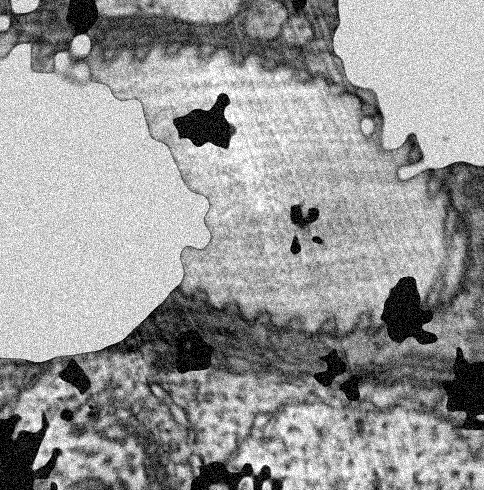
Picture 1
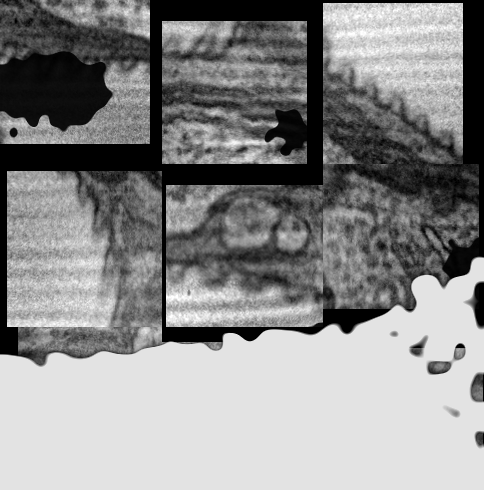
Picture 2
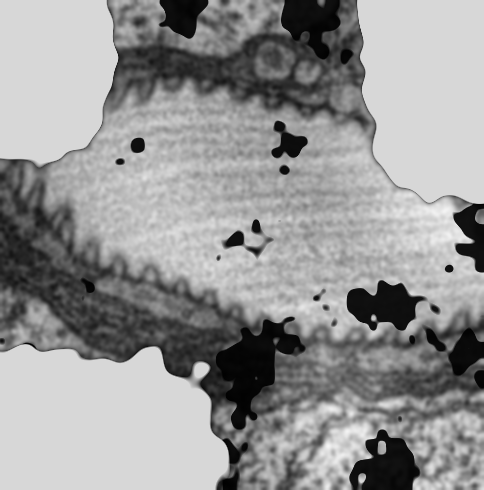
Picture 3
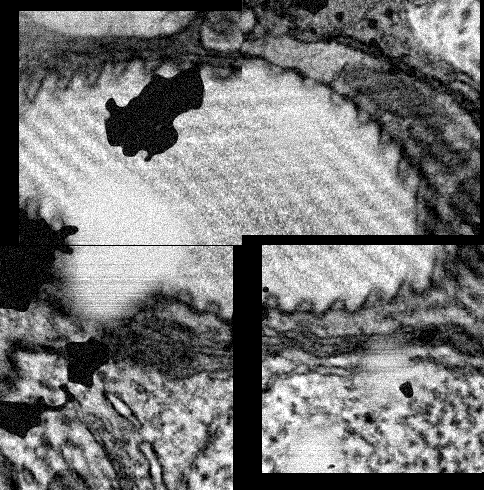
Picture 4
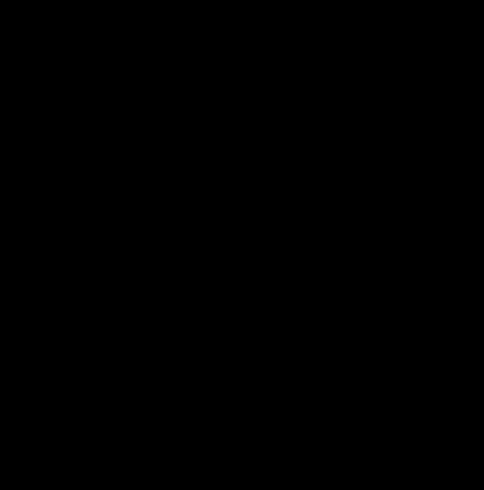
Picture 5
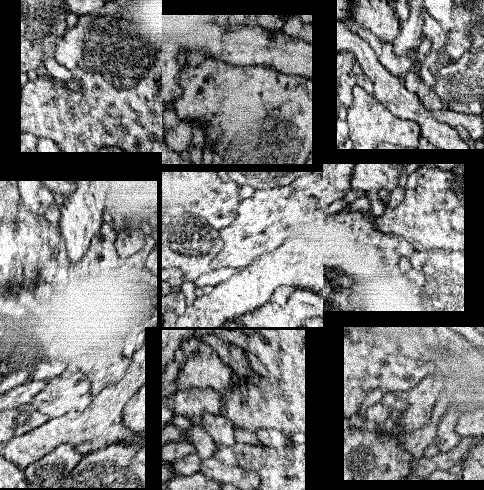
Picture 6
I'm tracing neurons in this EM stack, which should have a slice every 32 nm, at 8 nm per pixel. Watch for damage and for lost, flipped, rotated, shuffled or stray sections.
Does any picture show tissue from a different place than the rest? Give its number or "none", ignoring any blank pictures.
6

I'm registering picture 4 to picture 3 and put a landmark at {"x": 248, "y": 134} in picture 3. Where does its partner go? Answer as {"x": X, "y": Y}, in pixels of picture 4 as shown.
{"x": 206, "y": 111}

